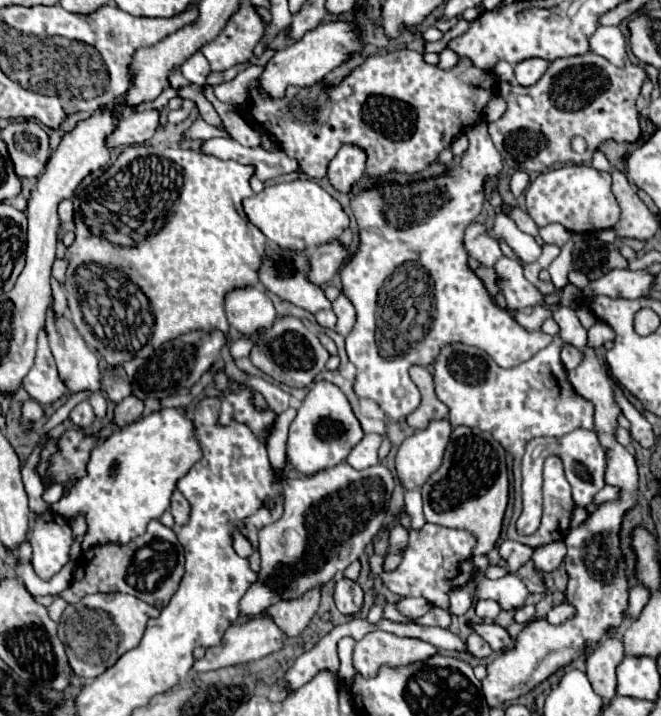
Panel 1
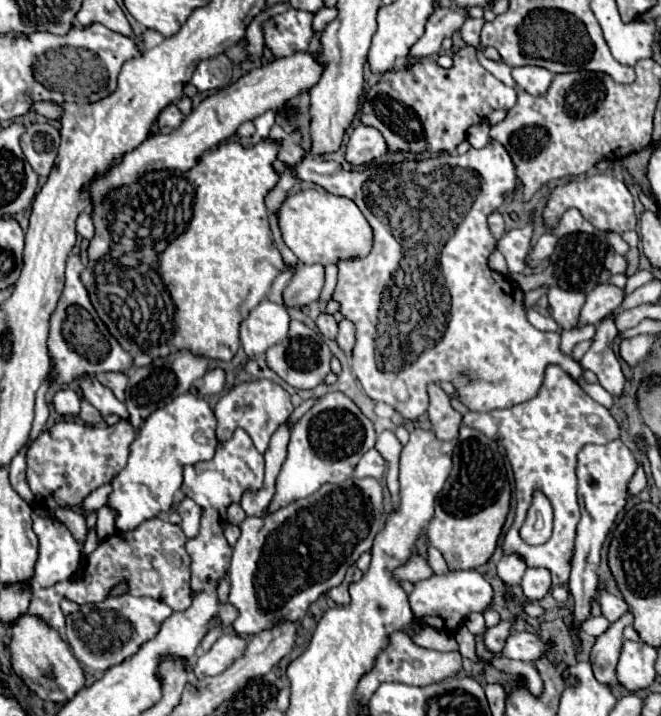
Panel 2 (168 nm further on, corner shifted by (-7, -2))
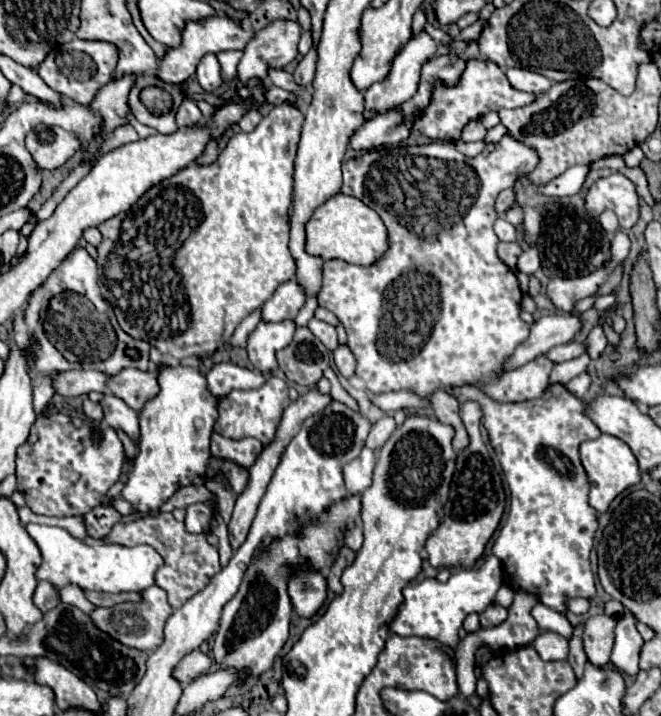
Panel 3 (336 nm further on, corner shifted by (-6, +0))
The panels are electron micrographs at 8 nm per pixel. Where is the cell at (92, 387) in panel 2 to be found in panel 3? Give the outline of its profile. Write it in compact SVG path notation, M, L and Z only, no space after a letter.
M104 394L100 406L104 410L104 420L112 428L124 430L130 438L138 438L138 414L132 408L128 408L126 402L114 398L112 394Z

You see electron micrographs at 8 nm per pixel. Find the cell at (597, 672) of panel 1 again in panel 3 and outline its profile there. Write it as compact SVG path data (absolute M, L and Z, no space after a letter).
M590 616L584 622L584 650L594 666L604 668L610 662L610 652L614 646L616 620L610 616Z

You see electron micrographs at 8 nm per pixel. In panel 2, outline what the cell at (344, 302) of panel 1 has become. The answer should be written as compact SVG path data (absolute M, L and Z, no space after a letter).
M343 320L339 324L339 334L337 334L337 344L343 350L343 354L347 358L351 358L351 350L355 344L355 332L353 332L353 324L349 324L349 320Z

